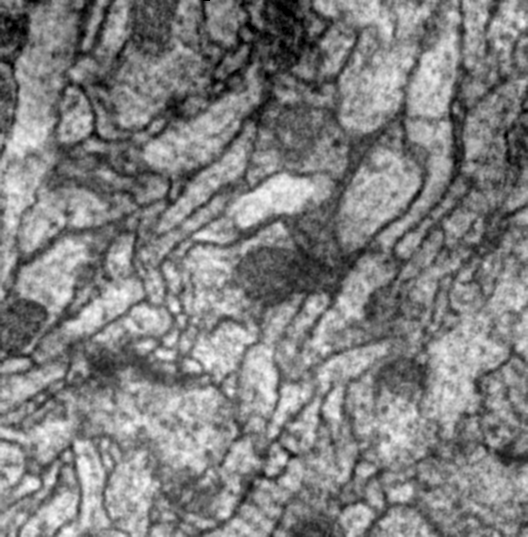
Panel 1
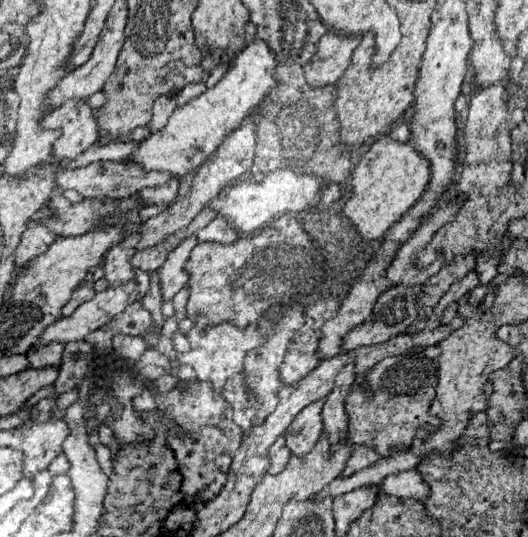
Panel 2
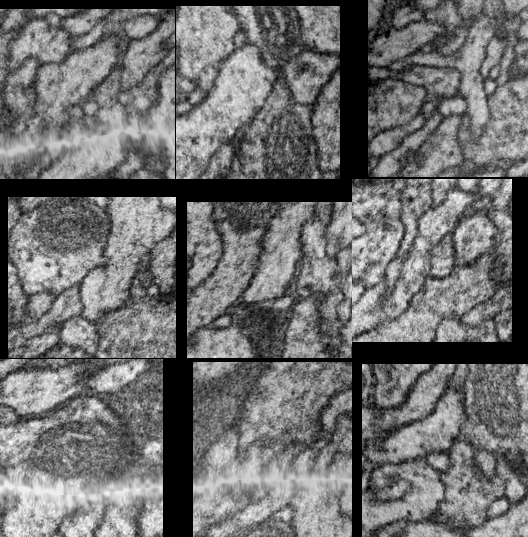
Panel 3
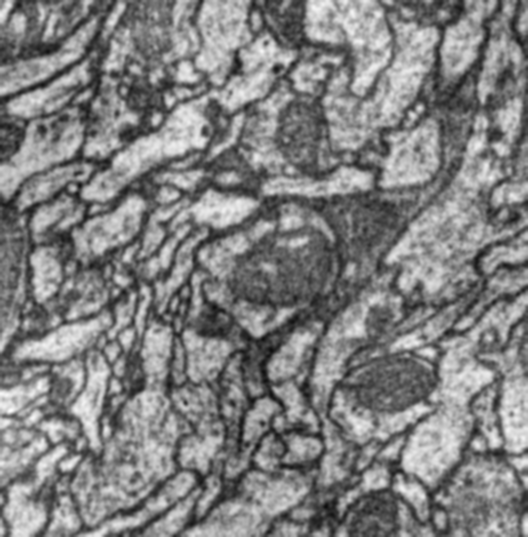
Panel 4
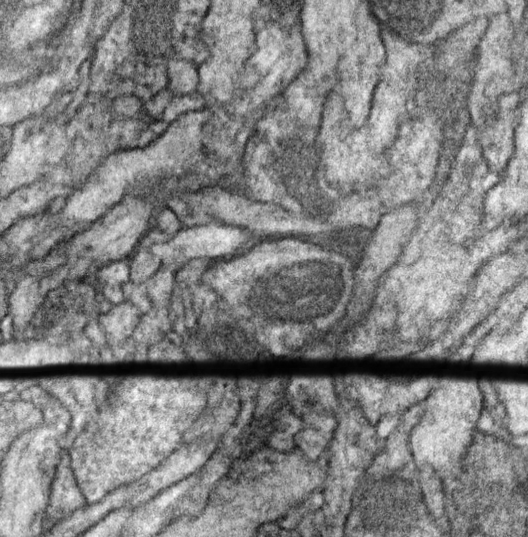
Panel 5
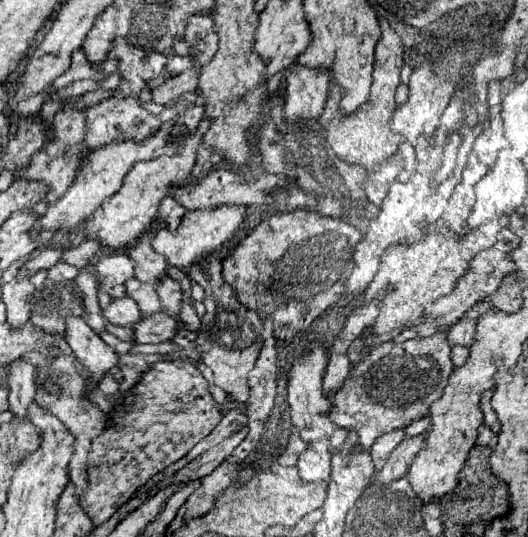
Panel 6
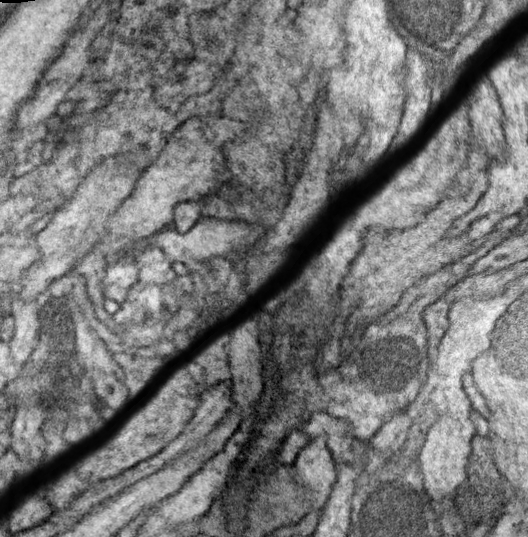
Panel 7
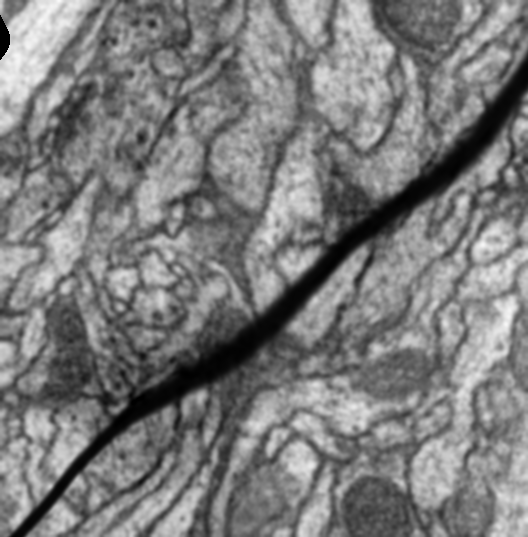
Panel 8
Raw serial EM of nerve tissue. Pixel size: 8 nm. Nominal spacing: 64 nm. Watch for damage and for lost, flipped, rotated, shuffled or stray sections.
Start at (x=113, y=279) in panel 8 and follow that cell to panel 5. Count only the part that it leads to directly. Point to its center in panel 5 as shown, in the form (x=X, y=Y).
(x=114, y=275)

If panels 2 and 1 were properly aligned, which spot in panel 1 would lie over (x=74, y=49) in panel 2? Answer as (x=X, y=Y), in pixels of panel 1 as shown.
(x=72, y=37)

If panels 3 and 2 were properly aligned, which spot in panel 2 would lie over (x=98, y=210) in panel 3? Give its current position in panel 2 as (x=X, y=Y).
(x=436, y=360)

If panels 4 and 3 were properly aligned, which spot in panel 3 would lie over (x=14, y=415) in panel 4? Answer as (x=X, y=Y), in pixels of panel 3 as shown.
(x=394, y=62)

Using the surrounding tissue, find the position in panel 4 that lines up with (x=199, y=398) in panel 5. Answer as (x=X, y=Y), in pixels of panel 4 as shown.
(x=190, y=426)

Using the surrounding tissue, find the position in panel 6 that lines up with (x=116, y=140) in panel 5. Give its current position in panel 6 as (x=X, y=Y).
(x=113, y=131)

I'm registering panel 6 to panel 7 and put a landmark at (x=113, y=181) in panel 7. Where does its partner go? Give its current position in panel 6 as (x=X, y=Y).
(x=102, y=176)

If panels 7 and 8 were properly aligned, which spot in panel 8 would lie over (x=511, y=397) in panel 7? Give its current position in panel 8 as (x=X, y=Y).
(x=519, y=411)

